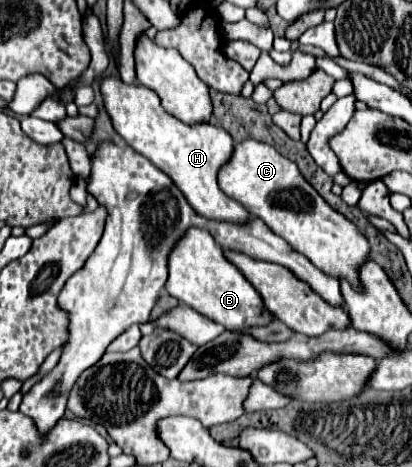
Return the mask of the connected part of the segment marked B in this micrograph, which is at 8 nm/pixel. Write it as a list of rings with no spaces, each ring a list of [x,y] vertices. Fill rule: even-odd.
[[[189,227],[171,249],[167,267],[169,279],[165,289],[169,295],[231,331],[239,331],[249,325],[267,325],[273,319],[273,315],[265,309],[261,295],[249,281],[245,281],[245,277],[241,277],[241,271],[223,257],[221,247],[205,229]]]

